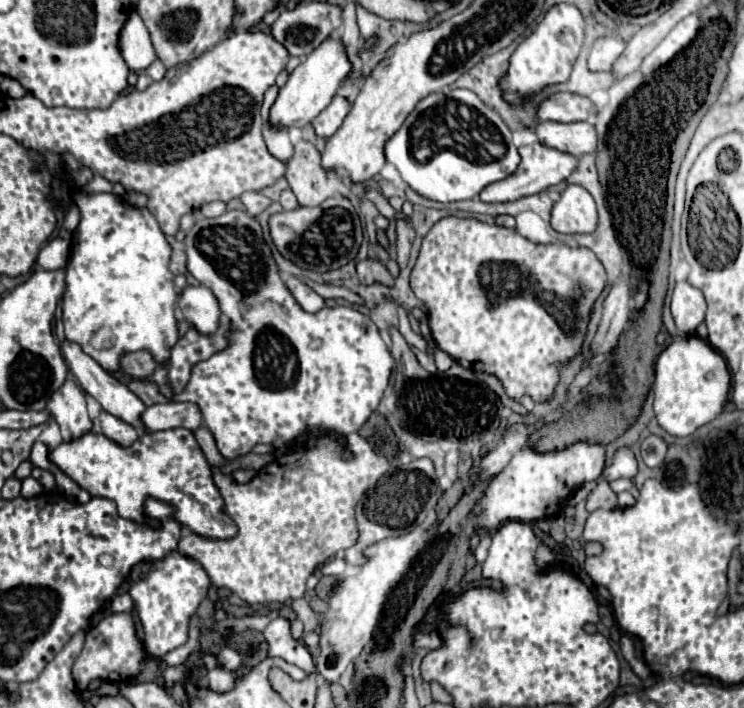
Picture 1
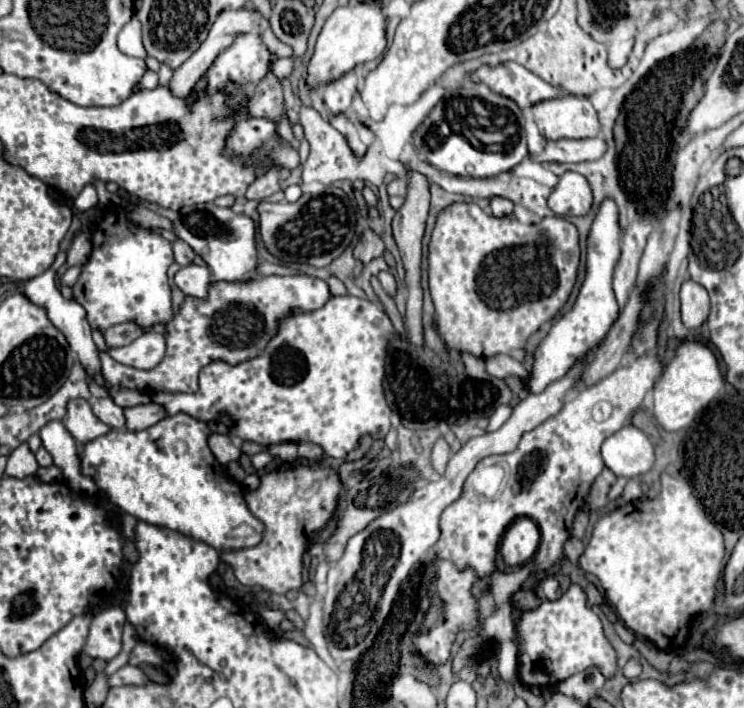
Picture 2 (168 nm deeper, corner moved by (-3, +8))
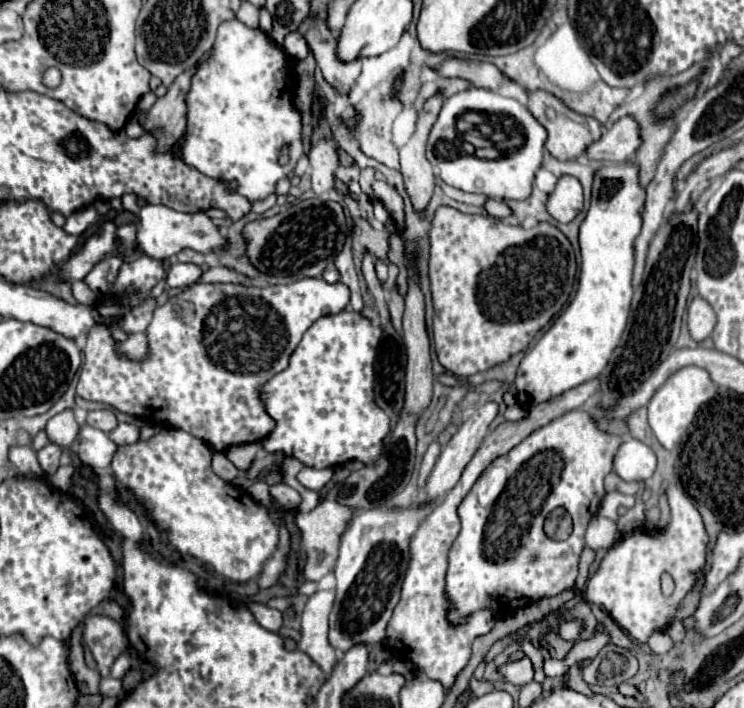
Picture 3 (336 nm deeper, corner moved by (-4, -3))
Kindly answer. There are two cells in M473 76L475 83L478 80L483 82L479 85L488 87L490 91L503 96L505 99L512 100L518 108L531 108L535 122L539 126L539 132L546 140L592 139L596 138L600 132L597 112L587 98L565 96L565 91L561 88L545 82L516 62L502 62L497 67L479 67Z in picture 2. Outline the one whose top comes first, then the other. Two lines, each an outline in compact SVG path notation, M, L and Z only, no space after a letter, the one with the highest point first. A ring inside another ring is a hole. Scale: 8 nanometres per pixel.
M507 61L497 67L479 67L473 75L475 83L493 93L512 100L518 108L532 108L545 100L561 99L565 91L539 78L516 62Z
M562 96L535 104L531 110L546 140L592 139L600 132L597 112L587 98Z

